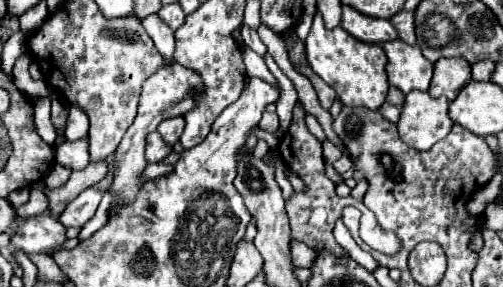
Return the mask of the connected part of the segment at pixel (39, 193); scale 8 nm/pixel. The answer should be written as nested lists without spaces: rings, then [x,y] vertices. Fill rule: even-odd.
[[[39,184],[37,188],[33,188],[33,194],[31,194],[31,200],[21,206],[17,212],[19,214],[25,214],[25,216],[35,216],[35,214],[43,214],[47,212],[49,208],[49,202],[47,202],[47,190],[43,184]]]

